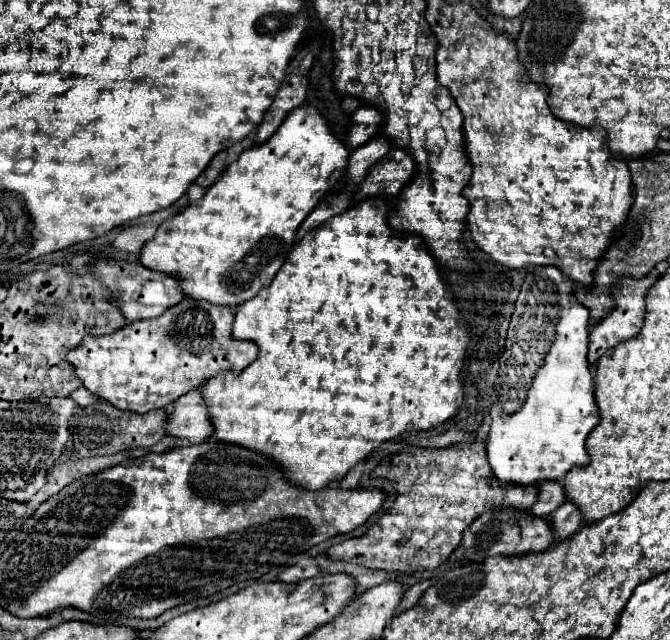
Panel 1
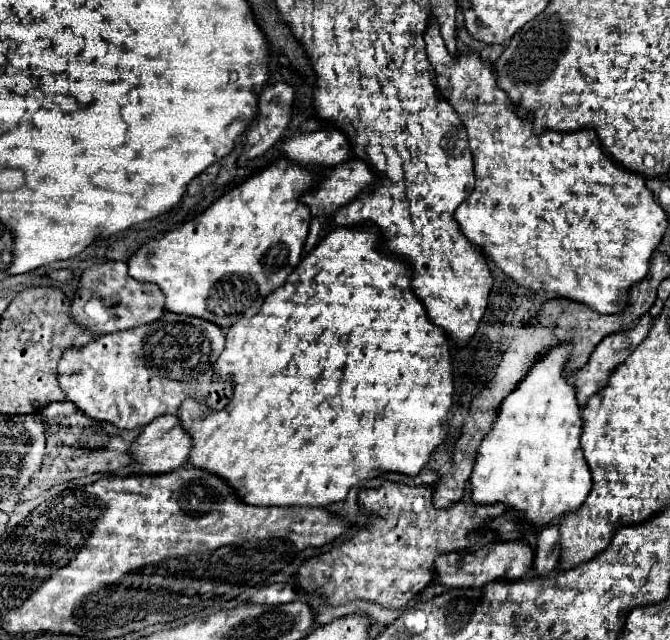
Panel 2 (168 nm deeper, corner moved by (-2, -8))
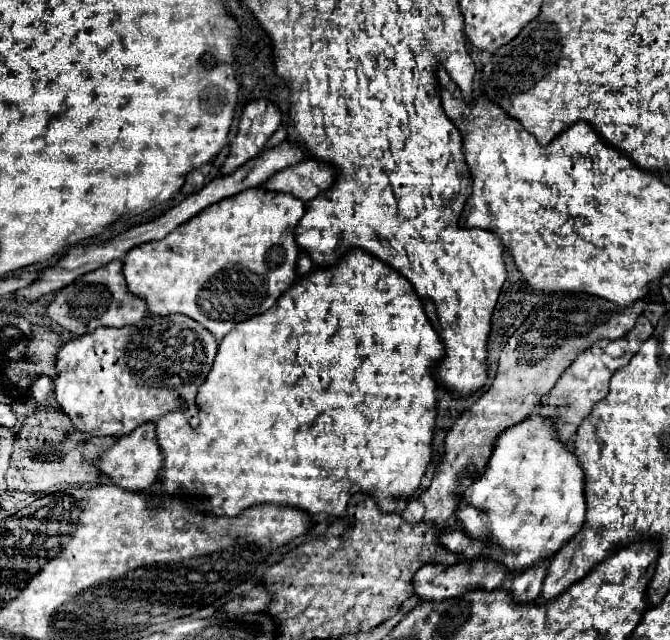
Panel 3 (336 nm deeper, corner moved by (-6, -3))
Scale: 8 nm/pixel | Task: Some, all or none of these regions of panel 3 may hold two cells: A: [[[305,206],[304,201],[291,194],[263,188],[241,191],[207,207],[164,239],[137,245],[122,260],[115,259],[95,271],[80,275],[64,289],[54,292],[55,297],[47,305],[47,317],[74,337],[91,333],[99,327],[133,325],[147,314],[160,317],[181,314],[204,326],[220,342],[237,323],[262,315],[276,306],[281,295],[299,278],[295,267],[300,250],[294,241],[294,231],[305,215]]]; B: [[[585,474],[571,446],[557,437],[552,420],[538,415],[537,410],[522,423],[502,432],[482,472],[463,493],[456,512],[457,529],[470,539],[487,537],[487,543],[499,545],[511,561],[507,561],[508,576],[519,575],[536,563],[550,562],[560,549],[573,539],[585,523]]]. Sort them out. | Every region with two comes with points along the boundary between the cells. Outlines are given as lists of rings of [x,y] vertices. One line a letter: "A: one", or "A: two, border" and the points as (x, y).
A: two, border (122, 260), (122, 274), (126, 287), (133, 294), (144, 300), (148, 313)
B: one

